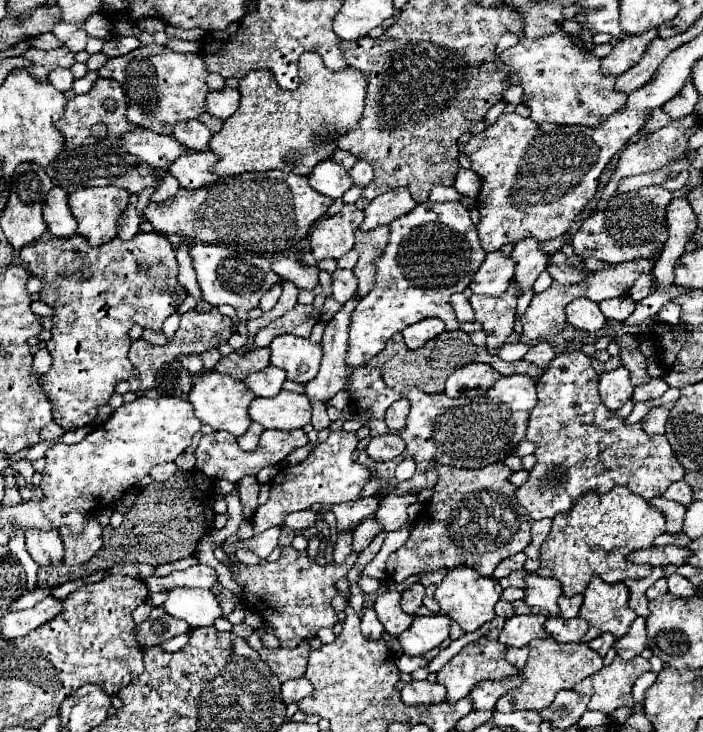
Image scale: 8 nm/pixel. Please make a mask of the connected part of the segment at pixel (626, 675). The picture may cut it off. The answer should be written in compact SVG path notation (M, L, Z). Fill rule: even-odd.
M616 656L610 666L604 666L600 672L584 678L574 690L590 696L588 710L610 716L616 708L634 708L636 702L632 698L632 686L636 678L648 670L650 662L642 656L636 656L628 662Z

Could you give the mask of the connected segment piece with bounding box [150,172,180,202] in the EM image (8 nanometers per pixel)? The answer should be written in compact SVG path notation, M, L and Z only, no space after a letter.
M166 172L164 178L162 178L162 182L160 182L160 186L154 190L154 194L152 194L150 200L154 200L154 202L164 202L164 200L172 198L178 188L180 188L180 186L178 186L178 180L176 180L172 174Z

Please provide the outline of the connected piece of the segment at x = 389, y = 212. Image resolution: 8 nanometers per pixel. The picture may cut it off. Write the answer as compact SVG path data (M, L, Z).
M394 188L386 194L380 194L364 208L366 218L360 226L360 230L368 232L378 226L388 226L392 220L400 218L402 214L408 214L414 206L416 206L416 202L410 196L408 188Z

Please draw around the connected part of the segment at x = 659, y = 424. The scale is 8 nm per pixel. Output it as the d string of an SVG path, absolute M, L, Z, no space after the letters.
M672 404L650 408L650 412L642 420L644 432L646 434L664 434L664 426L666 426L666 418L668 418L670 408L672 408Z

